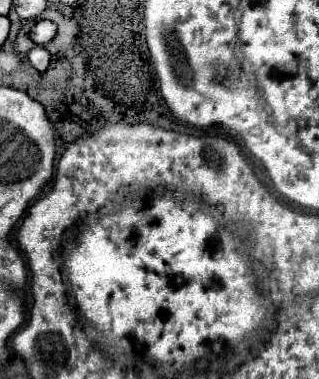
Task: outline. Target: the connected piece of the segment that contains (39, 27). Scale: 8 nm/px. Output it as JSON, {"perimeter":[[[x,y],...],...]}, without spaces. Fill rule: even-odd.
{"perimeter":[[[37,21],[35,27],[31,29],[29,37],[31,37],[33,43],[45,45],[45,43],[49,43],[55,37],[55,33],[57,33],[57,25],[53,25],[51,21]]]}

